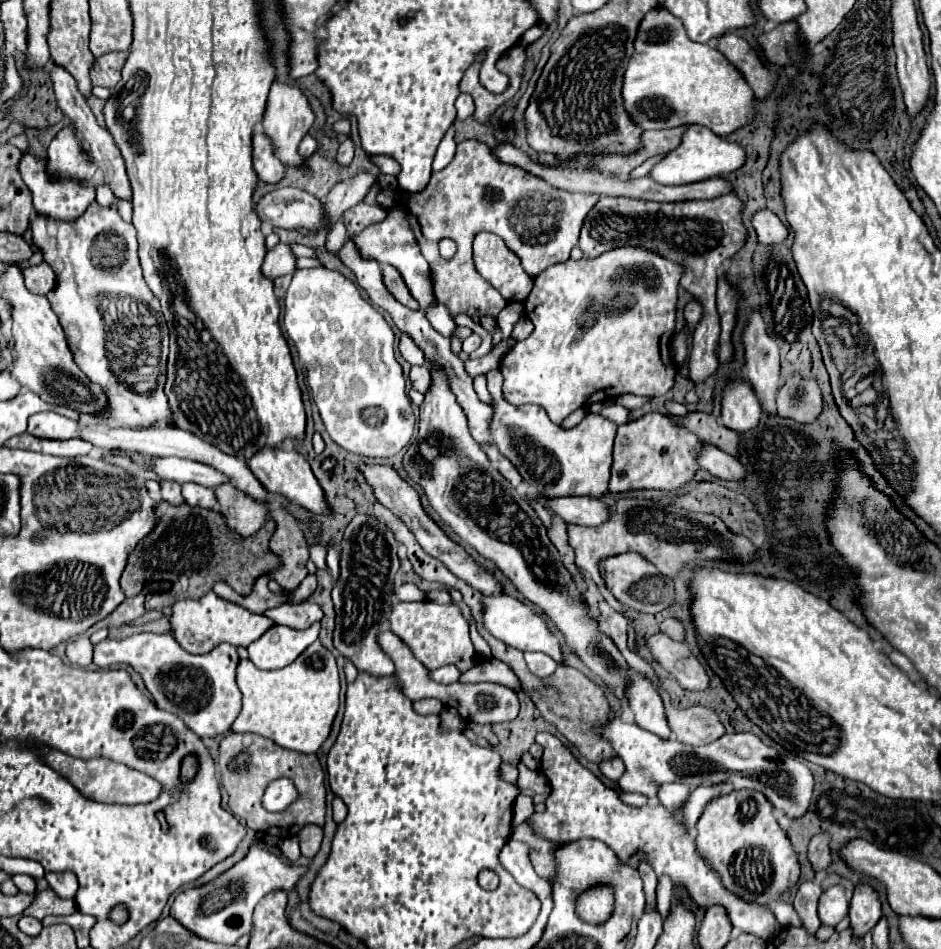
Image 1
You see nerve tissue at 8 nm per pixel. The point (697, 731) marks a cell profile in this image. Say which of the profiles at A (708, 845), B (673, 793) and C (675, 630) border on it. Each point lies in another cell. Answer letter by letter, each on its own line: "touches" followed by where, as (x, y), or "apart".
A: apart
B: apart
C: apart

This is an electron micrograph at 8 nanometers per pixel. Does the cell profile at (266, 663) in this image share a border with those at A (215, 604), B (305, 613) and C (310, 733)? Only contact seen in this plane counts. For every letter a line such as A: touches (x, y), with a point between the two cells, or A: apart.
A: touches (260, 635)
B: touches (295, 627)
C: touches (280, 667)

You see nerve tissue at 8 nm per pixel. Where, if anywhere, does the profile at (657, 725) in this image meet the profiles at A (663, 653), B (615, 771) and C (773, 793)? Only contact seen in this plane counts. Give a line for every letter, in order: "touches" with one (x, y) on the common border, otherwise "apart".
A: apart
B: apart
C: touches (650, 731)

